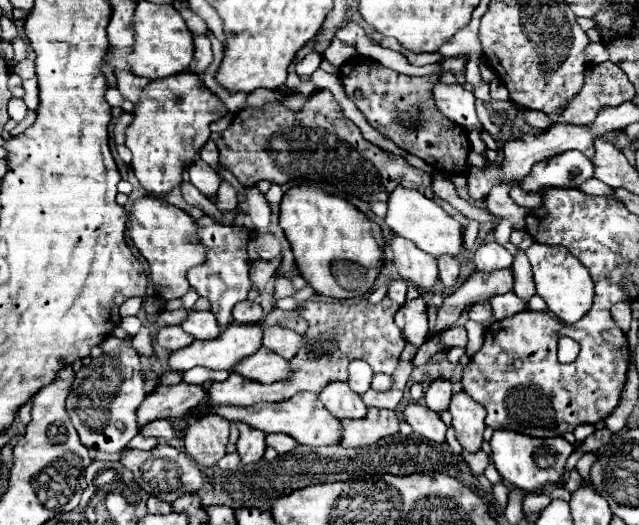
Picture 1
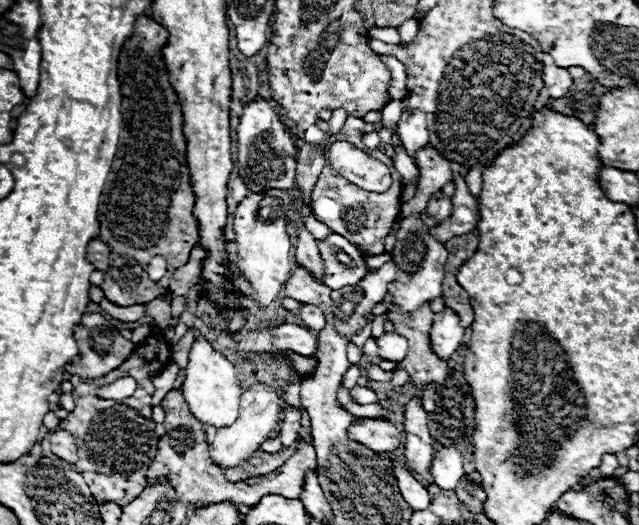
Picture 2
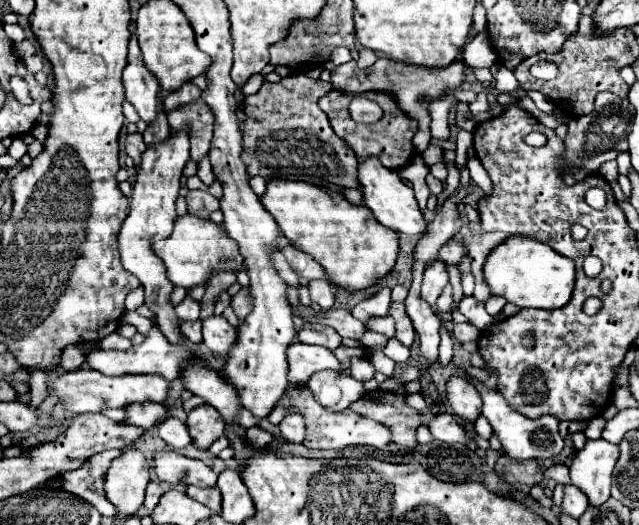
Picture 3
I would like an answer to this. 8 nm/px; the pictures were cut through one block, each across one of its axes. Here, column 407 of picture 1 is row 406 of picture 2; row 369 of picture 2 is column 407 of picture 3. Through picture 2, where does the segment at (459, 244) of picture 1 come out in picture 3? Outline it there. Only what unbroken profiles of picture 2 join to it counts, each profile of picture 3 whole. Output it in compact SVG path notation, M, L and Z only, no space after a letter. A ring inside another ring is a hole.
M368 156L362 162L358 162L358 184L360 184L362 196L364 196L364 204L374 212L376 220L382 226L386 226L394 232L410 234L410 236L426 232L426 222L418 210L412 188L400 180L398 172L384 168L376 156Z

